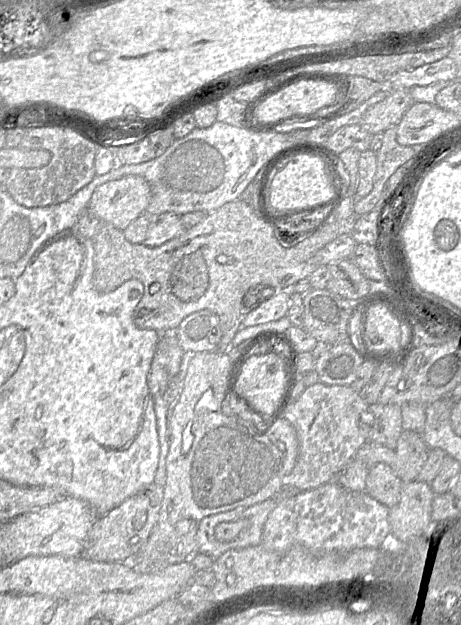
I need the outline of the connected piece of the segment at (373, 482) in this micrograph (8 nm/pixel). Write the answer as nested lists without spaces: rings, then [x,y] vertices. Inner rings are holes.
[[[385,463],[370,467],[365,492],[381,504],[391,508],[401,498],[403,482]]]

